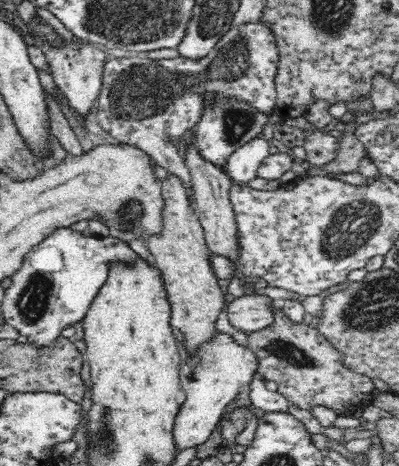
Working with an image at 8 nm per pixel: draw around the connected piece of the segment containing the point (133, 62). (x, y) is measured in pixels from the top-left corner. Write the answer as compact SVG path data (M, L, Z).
M262 20L257 21L247 21L247 23L241 24L233 24L229 31L225 32L214 45L214 48L210 51L207 57L203 60L191 60L185 59L181 56L175 59L146 59L144 57L138 56L133 57L132 59L113 59L105 62L103 75L102 75L102 86L99 97L96 99L96 107L98 109L96 121L98 124L105 130L111 137L115 137L117 141L120 141L122 144L127 144L136 148L143 150L145 153L149 154L152 159L157 163L157 165L161 165L170 173L174 173L181 181L185 184L185 187L188 191L188 196L191 201L193 199L193 190L191 185L191 174L189 174L189 168L187 164L185 164L181 155L179 155L178 150L178 140L181 137L182 133L185 133L187 129L191 129L191 127L195 126L195 123L199 121L199 115L201 115L201 96L199 93L206 89L206 91L214 91L214 93L222 93L222 95L226 95L226 97L236 97L236 99L240 99L241 101L248 101L253 107L256 107L261 113L269 113L271 109L275 109L276 107L276 85L275 78L278 70L278 63L280 60L279 49L276 44L276 37L274 33L270 30L270 27L267 27Z

